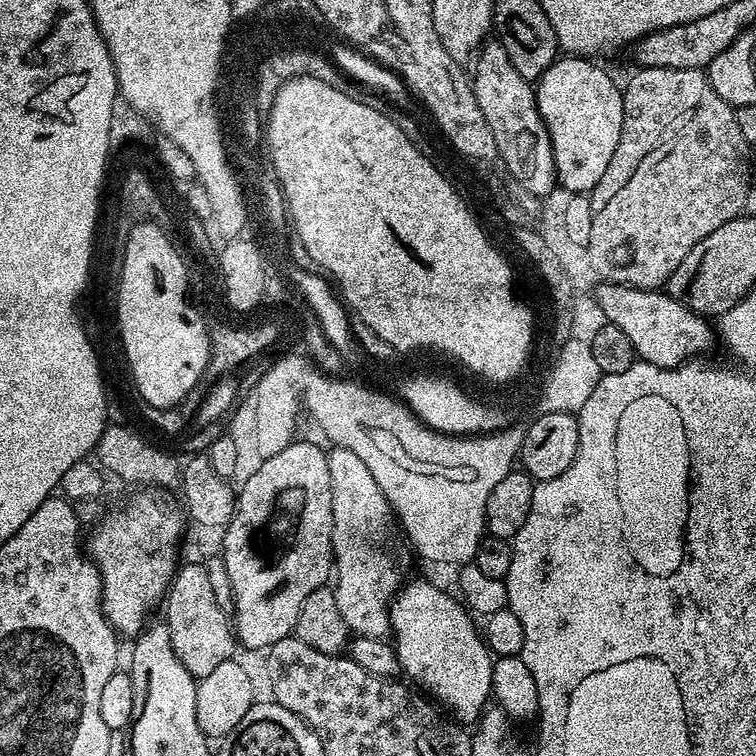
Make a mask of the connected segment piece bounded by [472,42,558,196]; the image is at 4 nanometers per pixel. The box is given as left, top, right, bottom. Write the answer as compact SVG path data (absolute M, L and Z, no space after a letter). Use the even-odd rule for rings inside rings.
M499 42L485 43L484 47L474 57L474 75L472 76L472 92L476 95L478 110L482 110L482 118L486 118L486 126L490 134L494 134L494 146L500 155L502 168L509 177L516 179L532 196L548 196L552 187L557 187L556 163L554 150L550 142L550 134L544 125L544 119L536 105L536 93L533 85L514 66L510 66L510 58Z

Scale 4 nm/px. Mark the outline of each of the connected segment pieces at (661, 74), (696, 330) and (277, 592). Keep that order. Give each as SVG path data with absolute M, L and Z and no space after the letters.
M640 68L625 83L622 88L624 94L624 121L622 122L622 134L618 138L618 150L614 150L614 158L610 158L610 166L606 166L606 174L602 174L602 178L598 180L598 186L594 186L590 193L592 201L592 209L594 210L594 222L590 233L590 242L586 249L586 256L589 261L596 257L600 252L610 250L612 244L618 244L620 238L628 238L628 240L636 240L636 248L638 248L638 234L674 234L672 238L666 238L670 242L642 242L642 244L650 244L650 246L658 246L666 244L672 246L674 242L674 256L676 256L676 264L674 270L683 268L686 254L690 254L690 250L694 250L694 246L698 246L698 242L702 242L702 238L706 238L706 234L714 234L714 230L718 230L718 226L726 226L726 222L730 222L735 216L741 215L745 211L744 203L748 200L748 179L752 176L752 168L748 165L748 152L750 148L746 142L746 138L742 138L742 134L738 130L738 118L736 117L736 108L716 93L714 86L708 81L707 75L701 69L694 70L674 70L673 68Z
M607 282L595 289L594 297L598 306L607 316L607 323L618 326L634 346L637 357L645 364L659 368L676 368L691 361L699 352L704 352L714 340L714 328L700 313L692 311L687 303L651 288L631 288L625 284Z
M297 439L288 444L278 454L266 457L258 470L247 473L245 482L238 488L236 497L236 509L232 515L232 521L223 529L224 550L222 557L226 564L226 571L230 576L230 586L233 587L234 611L234 635L241 645L248 648L261 648L267 650L274 646L282 638L293 635L298 614L302 610L302 602L314 594L314 590L325 587L329 583L334 572L334 561L332 559L332 495L330 494L330 466L328 465L328 452L320 449L318 445L311 444L308 440Z

